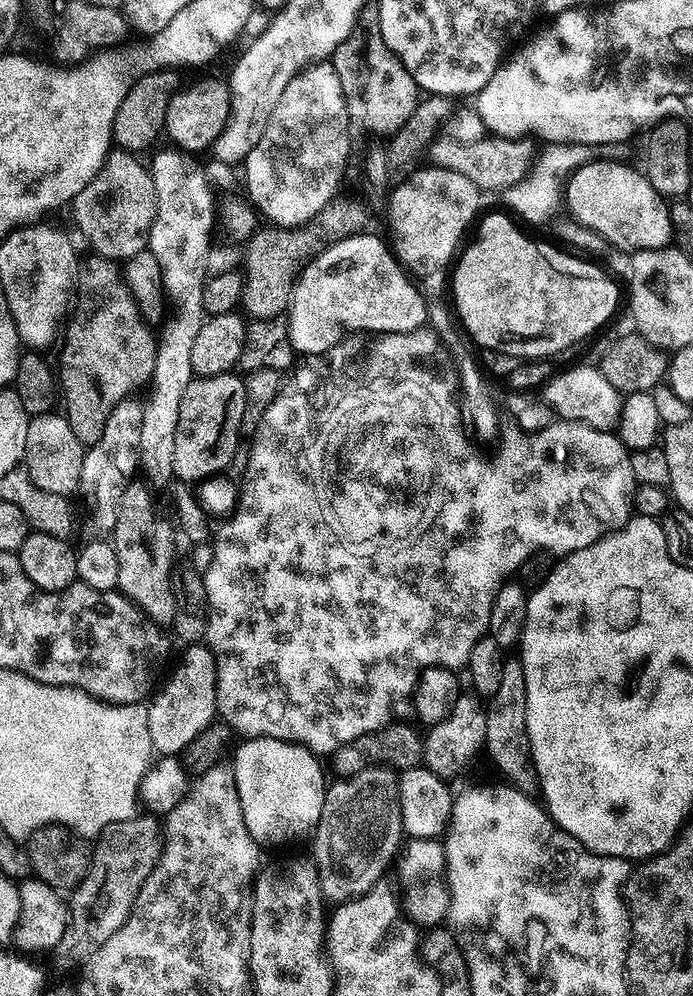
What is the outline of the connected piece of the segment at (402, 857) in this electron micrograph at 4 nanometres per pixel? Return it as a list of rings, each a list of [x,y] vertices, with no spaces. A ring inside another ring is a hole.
[[[409,839],[401,847],[395,861],[396,880],[400,883],[398,896],[402,901],[402,911],[413,924],[427,930],[443,925],[448,919],[450,893],[444,870],[444,846],[439,839]]]

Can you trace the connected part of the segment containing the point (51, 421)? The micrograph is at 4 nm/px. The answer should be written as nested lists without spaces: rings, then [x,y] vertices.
[[[53,410],[31,417],[27,427],[22,467],[30,474],[30,478],[34,478],[34,486],[48,491],[49,494],[71,497],[72,492],[81,491],[82,488],[85,451],[86,445],[78,442],[74,430],[70,430],[67,415]]]

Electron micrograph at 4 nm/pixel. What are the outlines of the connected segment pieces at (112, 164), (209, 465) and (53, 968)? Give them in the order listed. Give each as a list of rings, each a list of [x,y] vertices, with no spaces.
[[[123,150],[109,151],[96,177],[76,195],[70,205],[72,216],[88,239],[91,251],[113,262],[129,260],[148,246],[150,226],[156,217],[156,191],[152,173],[139,155]]]
[[[232,372],[216,376],[193,378],[182,394],[182,406],[178,406],[178,430],[174,430],[173,477],[189,485],[219,476],[229,467],[232,459],[241,451],[243,414],[246,410],[246,390],[243,379]]]
[[[137,814],[125,821],[108,823],[96,837],[90,857],[87,874],[82,883],[71,891],[69,897],[69,930],[62,936],[47,955],[49,975],[60,978],[78,969],[84,962],[89,963],[107,938],[116,933],[132,912],[138,890],[145,884],[146,878],[156,868],[162,847],[162,826],[152,814]]]

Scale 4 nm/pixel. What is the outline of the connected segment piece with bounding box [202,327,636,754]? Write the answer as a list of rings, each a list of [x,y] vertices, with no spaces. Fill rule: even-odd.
[[[427,327],[415,328],[413,332],[348,334],[330,350],[326,350],[320,356],[309,359],[307,362],[304,362],[300,369],[298,368],[281,383],[280,393],[276,395],[274,402],[270,402],[270,406],[266,406],[265,412],[251,433],[252,449],[248,448],[246,452],[248,465],[238,484],[239,499],[236,501],[234,511],[223,521],[225,524],[220,529],[218,527],[215,529],[214,539],[211,541],[214,558],[210,562],[210,570],[206,570],[202,574],[204,585],[206,586],[206,594],[208,595],[209,610],[206,645],[216,659],[216,710],[219,719],[227,724],[233,733],[240,735],[241,732],[241,737],[244,738],[269,736],[275,740],[288,740],[291,744],[301,744],[302,747],[308,748],[311,752],[317,754],[323,754],[323,752],[331,754],[344,744],[355,744],[358,738],[362,738],[362,734],[376,732],[389,723],[393,719],[394,709],[397,707],[398,702],[411,697],[412,693],[416,690],[418,678],[426,669],[450,668],[459,670],[465,667],[475,644],[484,638],[489,631],[488,623],[490,622],[491,607],[495,605],[495,596],[504,584],[509,583],[519,573],[520,567],[535,552],[546,552],[553,557],[563,558],[569,552],[582,550],[600,539],[601,536],[620,529],[630,518],[632,494],[636,479],[634,478],[634,470],[630,466],[630,451],[626,445],[621,443],[620,437],[618,437],[615,431],[603,432],[573,420],[557,419],[555,423],[546,426],[545,429],[530,433],[517,426],[513,427],[513,432],[505,434],[504,441],[501,442],[500,449],[496,452],[496,457],[493,460],[487,460],[468,441],[468,436],[464,433],[464,424],[460,421],[460,414],[462,418],[462,404],[458,399],[458,373],[453,361],[450,359],[450,352],[434,331],[429,330]]]

